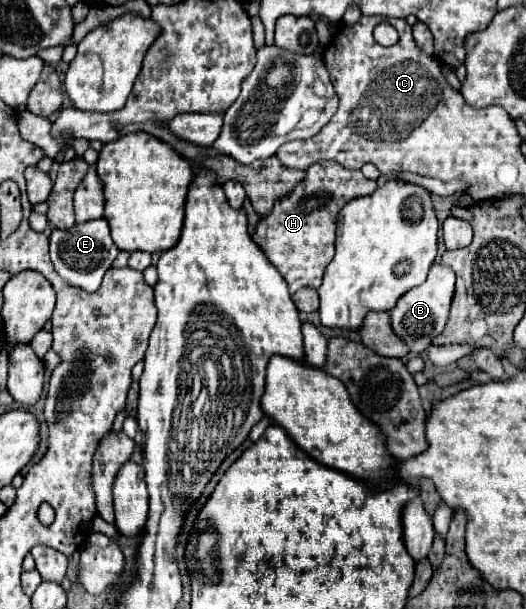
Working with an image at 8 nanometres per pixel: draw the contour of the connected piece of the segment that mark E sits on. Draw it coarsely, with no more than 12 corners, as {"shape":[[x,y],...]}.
{"shape":[[104,218],[54,230],[50,258],[70,286],[96,292],[118,248]]}

